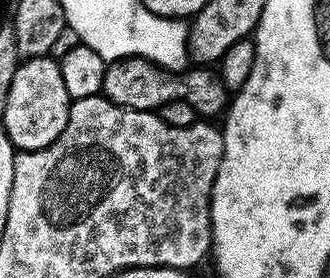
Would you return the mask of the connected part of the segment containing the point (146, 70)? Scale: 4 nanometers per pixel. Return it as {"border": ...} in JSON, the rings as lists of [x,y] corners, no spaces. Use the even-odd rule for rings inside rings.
{"border":[[[140,56],[108,63],[102,95],[117,106],[138,112],[155,112],[162,104],[184,100],[189,102],[189,106],[193,106],[196,117],[199,118],[222,117],[229,107],[229,93],[218,71],[207,66],[191,66],[182,72],[169,72]]]}

